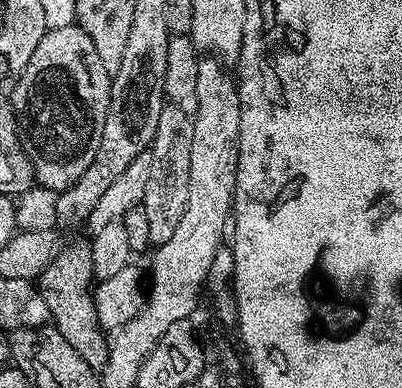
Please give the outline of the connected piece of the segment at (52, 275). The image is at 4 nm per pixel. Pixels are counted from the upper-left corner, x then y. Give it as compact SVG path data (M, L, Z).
M68 247L57 252L50 267L35 280L35 286L40 291L43 301L47 301L52 326L57 327L59 333L63 333L67 345L71 345L71 349L75 349L75 353L89 367L101 369L104 368L109 356L109 343L97 320L97 310L93 301L95 276L89 247Z

